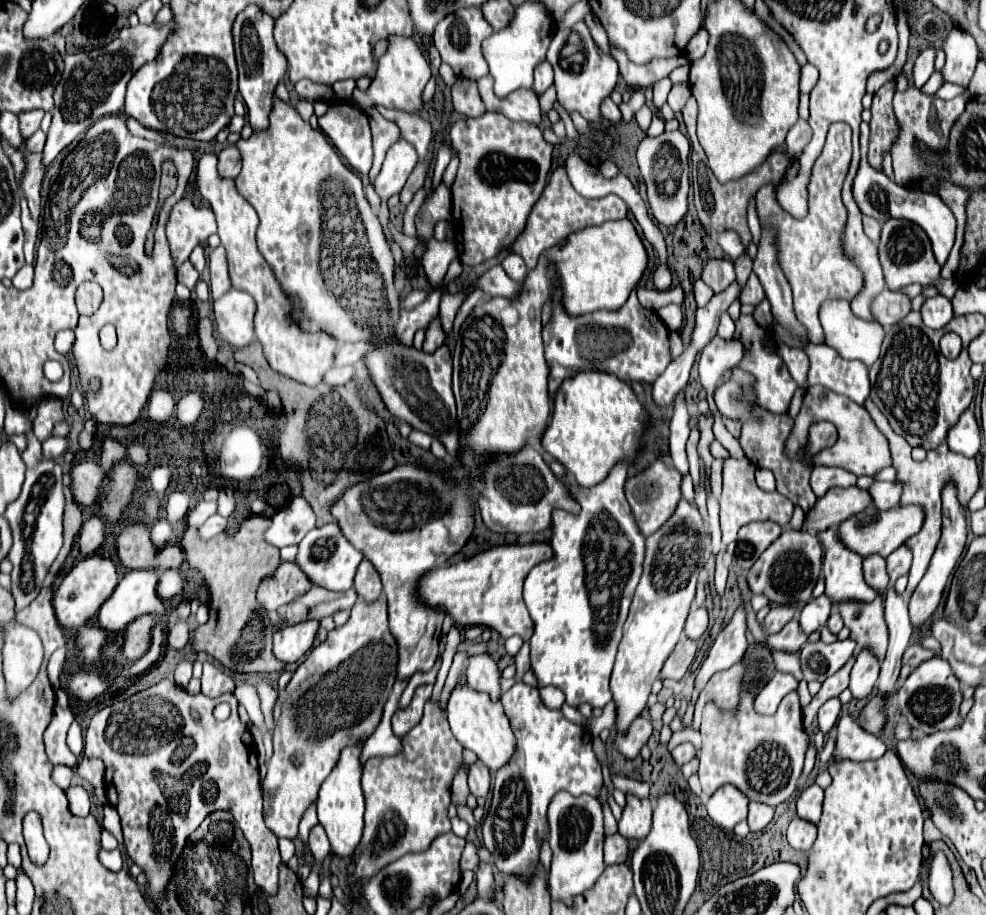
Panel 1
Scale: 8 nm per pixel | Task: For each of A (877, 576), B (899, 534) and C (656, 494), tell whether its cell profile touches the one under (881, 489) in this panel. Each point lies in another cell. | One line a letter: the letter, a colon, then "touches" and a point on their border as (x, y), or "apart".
A: apart
B: touches (884, 509)
C: apart

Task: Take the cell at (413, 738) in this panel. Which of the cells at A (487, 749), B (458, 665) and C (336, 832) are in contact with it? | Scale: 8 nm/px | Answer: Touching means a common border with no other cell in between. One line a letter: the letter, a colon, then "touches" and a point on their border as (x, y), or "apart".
A: touches (452, 732)
B: touches (441, 706)
C: touches (363, 813)

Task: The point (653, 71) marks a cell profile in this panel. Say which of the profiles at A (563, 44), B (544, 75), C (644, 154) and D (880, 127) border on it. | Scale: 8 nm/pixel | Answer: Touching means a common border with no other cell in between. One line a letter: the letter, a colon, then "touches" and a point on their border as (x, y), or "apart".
A: touches (617, 66)
B: apart
C: apart
D: apart

